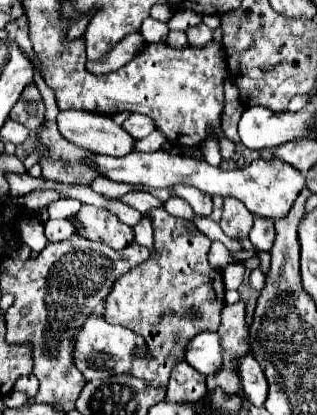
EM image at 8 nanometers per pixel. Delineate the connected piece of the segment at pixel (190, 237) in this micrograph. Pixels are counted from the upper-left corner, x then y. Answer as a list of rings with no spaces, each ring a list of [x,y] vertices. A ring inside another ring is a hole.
[[[155,207],[147,211],[147,215],[153,223],[159,257],[149,257],[143,267],[135,267],[135,271],[115,281],[111,297],[107,297],[105,321],[131,327],[147,339],[153,359],[139,359],[131,373],[157,389],[167,389],[173,367],[185,359],[187,343],[205,329],[217,331],[221,305],[225,305],[225,287],[221,271],[211,269],[207,263],[211,239],[203,235],[193,221],[171,217],[165,207]]]

